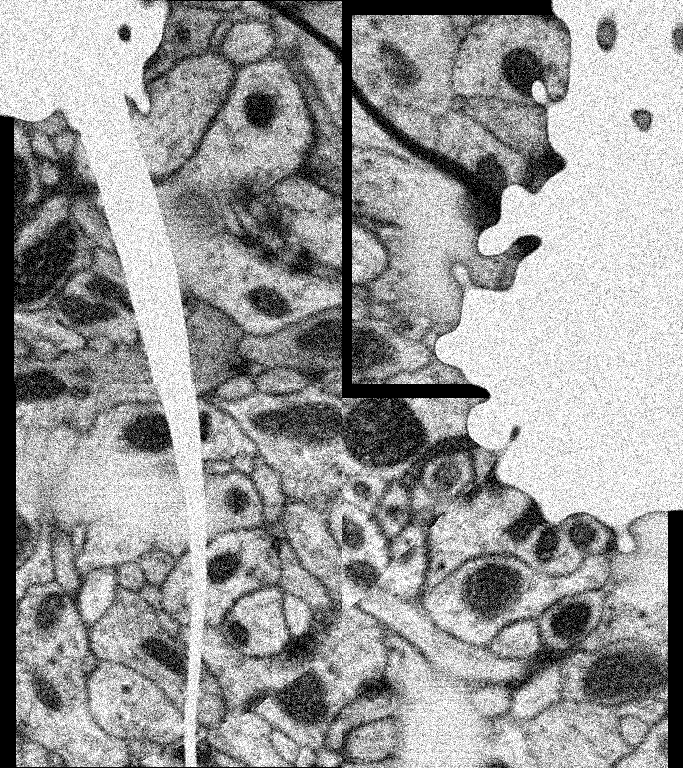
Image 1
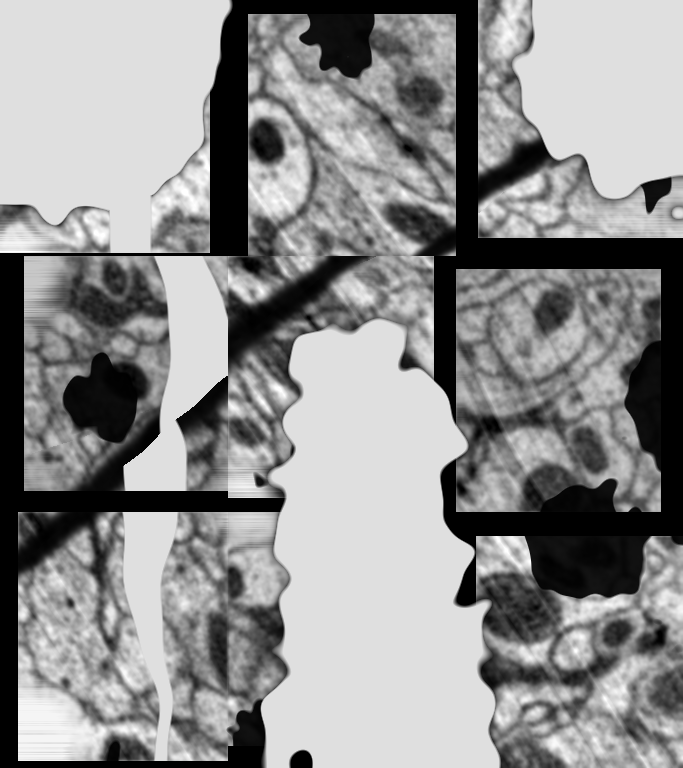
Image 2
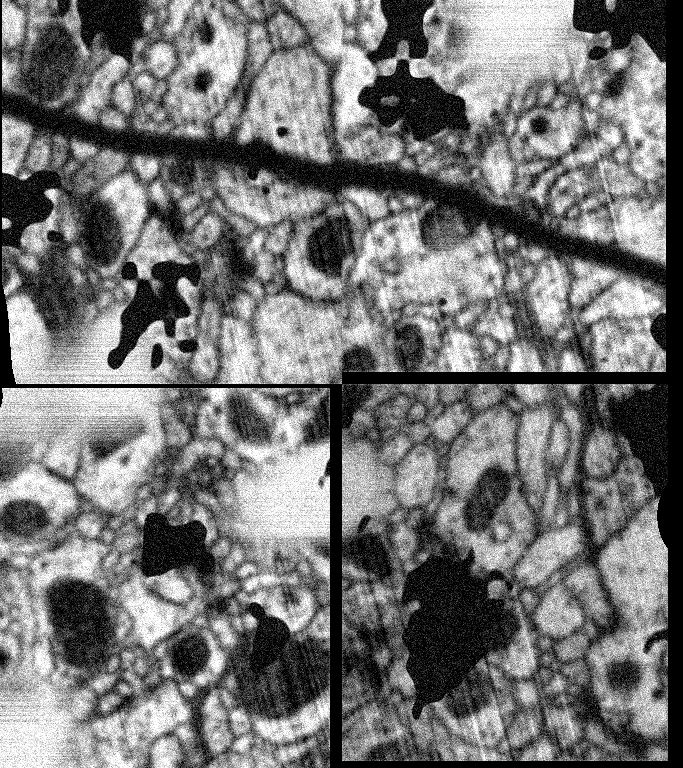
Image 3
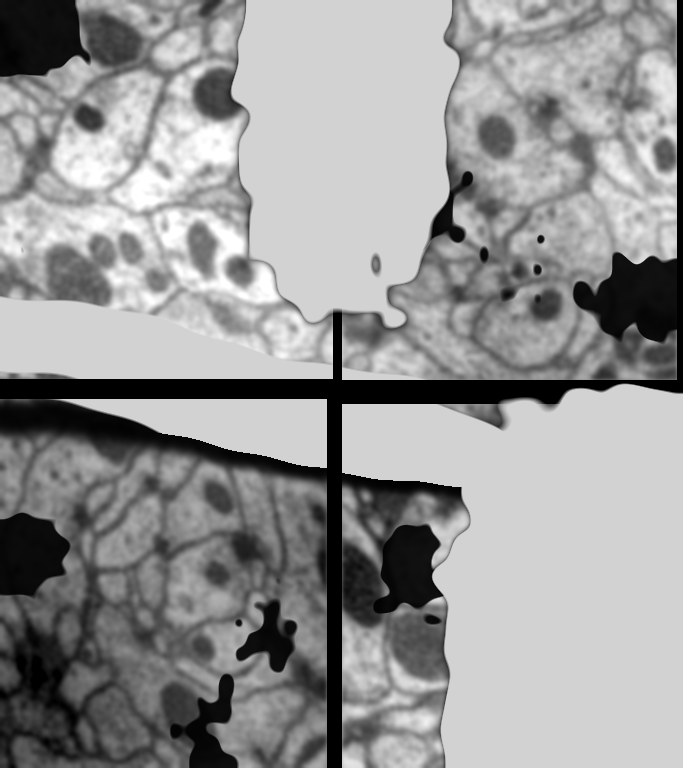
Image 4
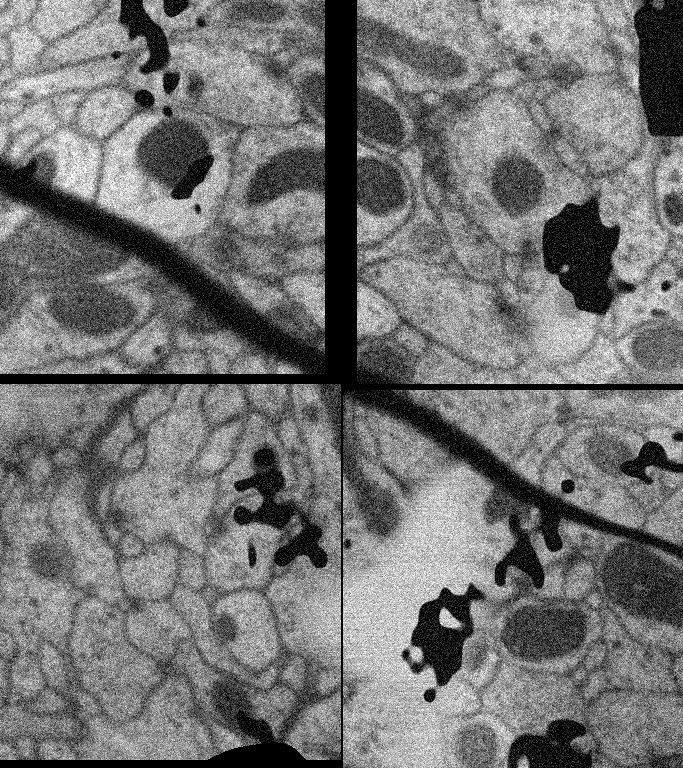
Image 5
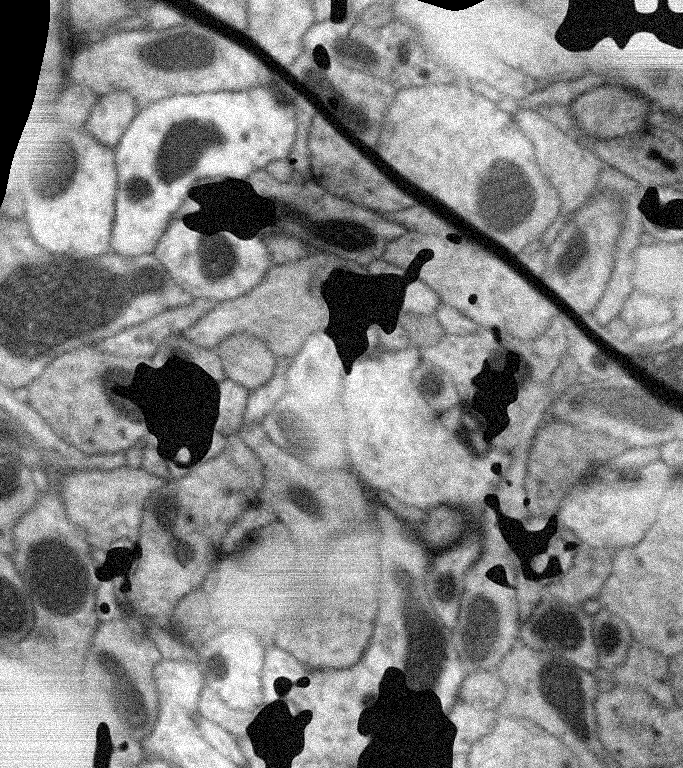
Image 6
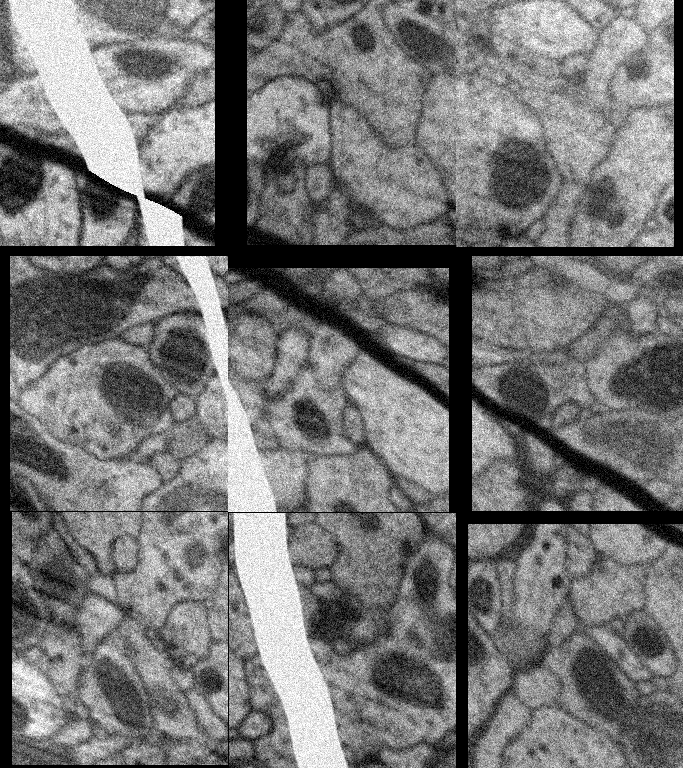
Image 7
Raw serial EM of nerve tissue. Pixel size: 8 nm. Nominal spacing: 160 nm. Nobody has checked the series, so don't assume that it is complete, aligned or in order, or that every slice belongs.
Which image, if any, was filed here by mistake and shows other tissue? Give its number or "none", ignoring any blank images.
3

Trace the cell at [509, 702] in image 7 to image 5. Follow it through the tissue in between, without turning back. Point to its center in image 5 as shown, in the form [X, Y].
[475, 748]

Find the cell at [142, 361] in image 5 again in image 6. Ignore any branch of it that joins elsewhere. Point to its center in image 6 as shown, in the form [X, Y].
[295, 299]

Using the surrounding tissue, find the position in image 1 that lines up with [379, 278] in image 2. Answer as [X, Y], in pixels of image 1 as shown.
[403, 330]

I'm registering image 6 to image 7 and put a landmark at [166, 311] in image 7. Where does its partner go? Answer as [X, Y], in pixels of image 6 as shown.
[164, 318]

